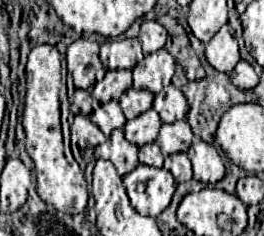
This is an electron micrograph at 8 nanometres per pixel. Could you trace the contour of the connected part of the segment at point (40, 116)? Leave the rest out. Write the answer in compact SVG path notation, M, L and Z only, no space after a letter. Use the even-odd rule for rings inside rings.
M37 45L29 53L26 73L26 95L23 109L25 149L35 163L37 193L61 213L81 213L87 205L85 174L73 157L70 147L70 102L61 79L61 54L53 45ZM59 99L61 123L59 123ZM61 128L62 135L61 137ZM63 144L64 154L63 155Z

